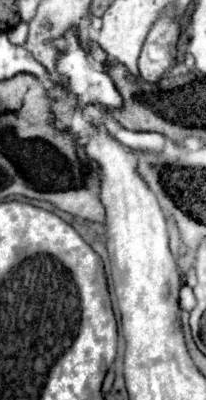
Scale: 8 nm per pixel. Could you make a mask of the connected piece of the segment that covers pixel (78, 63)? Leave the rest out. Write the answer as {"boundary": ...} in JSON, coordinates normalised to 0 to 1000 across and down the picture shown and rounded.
{"boundary":[[[340,68],[301,93],[262,98],[252,113],[282,128],[282,148],[272,148],[272,178],[320,193],[320,223],[369,243],[369,273],[408,278],[417,263],[466,263],[485,278],[505,278],[515,288],[534,288],[544,273],[583,273],[592,268],[592,243],[553,213],[553,203],[534,198],[534,188],[515,178],[476,178],[437,163],[427,133],[408,128],[408,118],[379,103],[379,73]]]}

